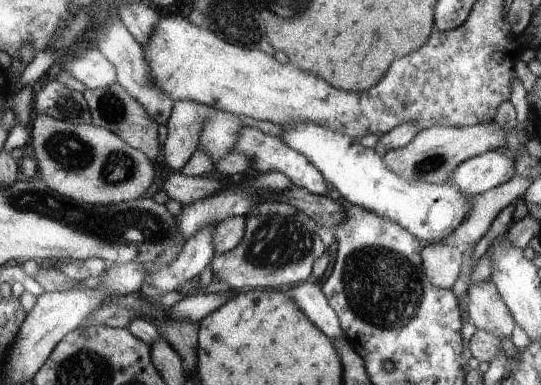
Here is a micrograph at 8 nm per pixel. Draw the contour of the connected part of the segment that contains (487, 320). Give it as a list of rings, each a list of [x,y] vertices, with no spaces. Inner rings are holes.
[[[493,281],[471,284],[467,301],[469,320],[478,330],[491,332],[499,339],[511,337],[516,321]]]

